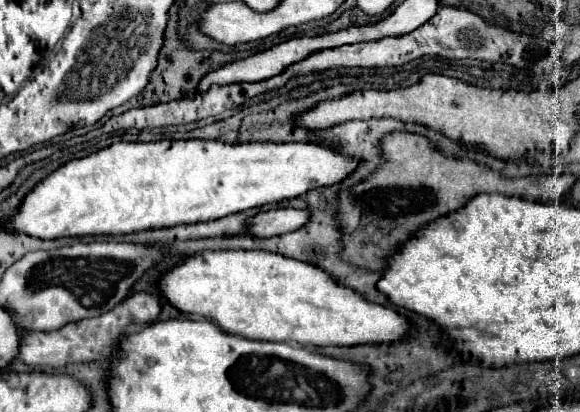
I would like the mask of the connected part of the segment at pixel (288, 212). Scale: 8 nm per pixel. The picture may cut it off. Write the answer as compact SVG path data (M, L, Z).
M281 207L281 209L271 209L265 213L255 215L247 223L247 233L255 237L275 237L275 235L285 235L291 231L301 229L307 225L311 219L309 211L299 211L291 207Z

